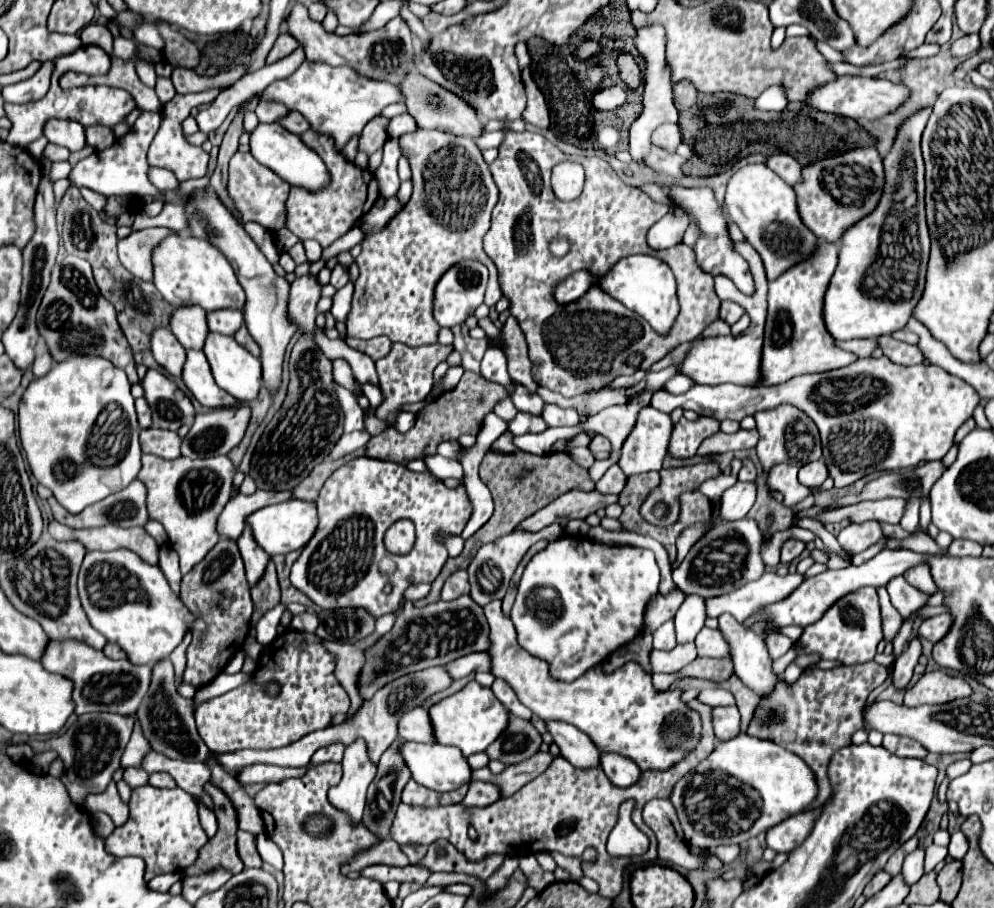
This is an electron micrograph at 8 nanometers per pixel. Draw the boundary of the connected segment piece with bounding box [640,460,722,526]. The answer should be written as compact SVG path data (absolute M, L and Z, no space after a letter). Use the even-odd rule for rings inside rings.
M710 460L710 462L700 462L694 466L682 466L682 468L664 468L660 470L660 484L648 494L644 500L640 514L646 522L656 524L656 526L672 526L680 518L680 494L698 490L702 482L716 478L720 474L720 464ZM656 502L666 502L670 512L664 518L652 516L652 508Z

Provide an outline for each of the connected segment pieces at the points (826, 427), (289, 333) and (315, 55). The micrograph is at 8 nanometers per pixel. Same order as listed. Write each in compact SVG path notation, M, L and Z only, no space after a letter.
M860 358L850 366L822 372L822 374L802 374L798 378L790 378L780 386L736 386L736 384L720 384L720 386L692 386L686 394L674 396L666 390L654 390L652 406L660 412L670 414L676 406L684 410L694 410L696 414L712 416L718 420L742 420L748 414L756 414L760 410L770 410L780 404L798 406L804 410L820 430L822 438L822 458L828 466L828 474L834 480L834 488L844 488L854 484L856 480L872 474L872 472L890 472L900 468L918 466L918 462L940 460L954 444L956 430L972 418L974 408L978 406L978 392L966 384L964 380L948 374L940 366L896 366L890 358Z
M212 188L192 190L184 208L186 208L186 216L188 216L190 234L212 242L226 256L226 260L234 268L234 272L246 292L244 324L262 350L260 360L262 360L264 386L268 386L270 396L276 396L280 382L282 382L282 362L284 362L286 346L296 332L296 322L288 322L290 282L274 272L272 264L264 258L264 254L256 246L256 242L252 242L252 238L248 238L248 232L244 230L242 222L230 212L230 208L218 198L218 194Z
M294 4L288 16L288 32L304 46L308 62L324 62L330 66L352 66L356 72L360 72L360 76L368 76L372 80L402 82L406 72L398 68L414 66L414 40L412 40L410 26L406 24L402 16L392 18L386 26L372 32L338 36L338 34L326 32L320 22L314 22L308 16L306 6Z

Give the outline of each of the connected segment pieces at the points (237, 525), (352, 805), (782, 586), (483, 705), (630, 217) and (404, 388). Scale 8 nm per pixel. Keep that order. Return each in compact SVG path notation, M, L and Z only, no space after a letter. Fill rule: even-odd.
M256 490L252 496L244 496L244 494L236 494L234 498L230 498L228 506L224 508L224 512L218 518L218 532L224 538L236 540L242 530L244 530L244 518L268 504L278 504L278 502L288 502L292 500L294 494L290 492L266 492L266 490Z
M360 738L346 748L342 770L342 782L328 792L328 800L334 806L346 810L350 818L358 822L364 812L368 784L376 774L376 764L368 758L368 746L364 746Z
M766 572L756 582L748 582L740 590L732 590L732 594L706 598L706 614L708 617L718 618L720 614L728 612L738 622L744 622L760 606L778 602L792 594L792 590L800 586L800 582L802 574L778 576L774 572Z
M476 680L468 682L460 692L440 700L428 712L432 718L436 742L456 746L462 750L464 756L484 752L508 728L510 722L510 712L504 710L490 688L480 686Z
M508 126L502 132L504 142L498 148L498 158L490 164L500 198L492 212L492 226L484 236L484 250L498 268L502 292L510 300L510 312L518 318L526 336L534 364L532 376L540 386L566 398L602 388L620 374L648 370L678 344L694 340L710 322L720 318L720 298L716 298L712 274L700 270L694 250L678 244L658 252L646 242L650 226L668 212L668 206L654 202L640 188L624 184L602 158L566 156L544 136L532 132L514 132ZM562 160L580 162L586 170L584 190L572 202L562 202L550 184L550 172ZM556 236L570 242L566 256L558 258L548 250ZM628 254L662 258L680 276L680 308L694 308L694 312L682 310L672 334L656 334L644 318L638 318L638 314L616 302L610 294L604 294L604 290L588 292L584 298L568 302L568 306L552 302L552 286L572 274L572 270L608 274L612 264ZM644 342L656 342L656 346Z
M400 342L392 344L392 350L388 356L380 358L376 362L376 372L380 380L380 390L382 390L382 404L376 408L376 416L384 420L388 426L392 426L402 412L404 404L416 404L422 402L430 390L432 390L432 372L434 368L446 360L448 352L452 346L442 346L442 344L432 344L432 346L420 346L420 348L408 348Z

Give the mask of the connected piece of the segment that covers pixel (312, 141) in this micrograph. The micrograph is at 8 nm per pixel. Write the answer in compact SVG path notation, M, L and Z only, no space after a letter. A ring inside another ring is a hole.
M288 112L286 118L278 120L278 124L284 126L292 134L305 132L300 135L300 138L326 162L331 175L330 186L324 188L318 194L310 194L308 190L300 190L300 188L292 186L288 202L286 202L286 206L288 206L286 226L300 240L316 240L322 248L328 248L334 240L338 240L344 232L348 232L352 228L352 224L354 224L354 220L358 220L358 216L366 214L372 208L372 204L376 202L376 196L378 196L376 180L368 170L360 170L358 166L354 166L350 162L344 162L344 156L334 146L334 139L330 138L330 136L314 134L312 130L308 130L310 126L300 114ZM334 196L336 196L336 200L334 200Z

